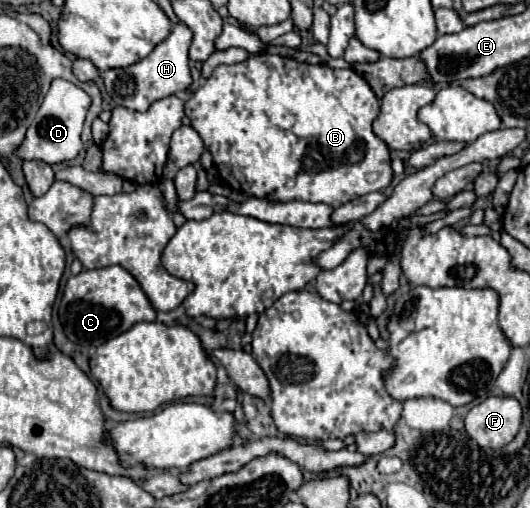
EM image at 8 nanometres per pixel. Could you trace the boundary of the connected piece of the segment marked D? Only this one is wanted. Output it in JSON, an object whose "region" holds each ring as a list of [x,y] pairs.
{"region":[[[54,79],[48,95],[44,97],[38,109],[36,119],[28,127],[26,139],[22,147],[18,149],[18,157],[28,159],[28,161],[38,159],[48,165],[72,161],[74,157],[78,157],[78,153],[82,151],[80,133],[82,133],[82,123],[84,123],[88,107],[90,107],[90,97],[80,87],[76,87],[74,83],[66,79]]]}

